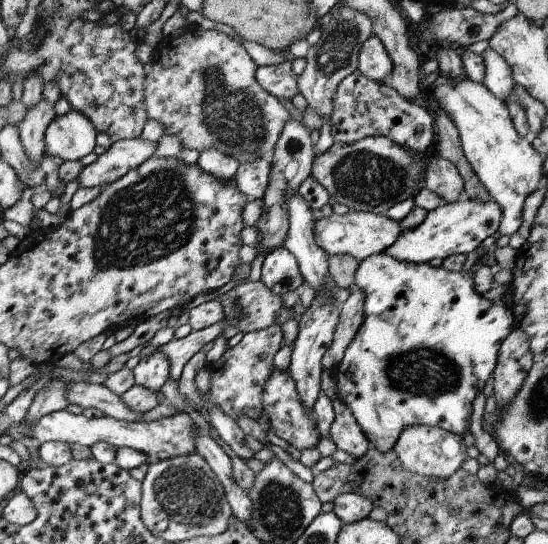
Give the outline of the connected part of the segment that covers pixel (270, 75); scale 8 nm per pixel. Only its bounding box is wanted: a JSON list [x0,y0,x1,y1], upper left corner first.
[256,61,299,102]

